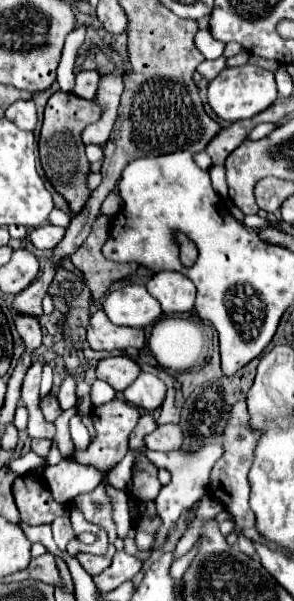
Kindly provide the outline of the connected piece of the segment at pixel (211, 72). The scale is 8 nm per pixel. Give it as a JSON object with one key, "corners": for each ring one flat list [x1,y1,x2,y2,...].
{"corners":[[221,56,221,58,217,58,217,60,205,60,205,62,201,62,201,64,197,66,197,72,199,72,207,82,211,82,223,68,225,68,225,58]]}

